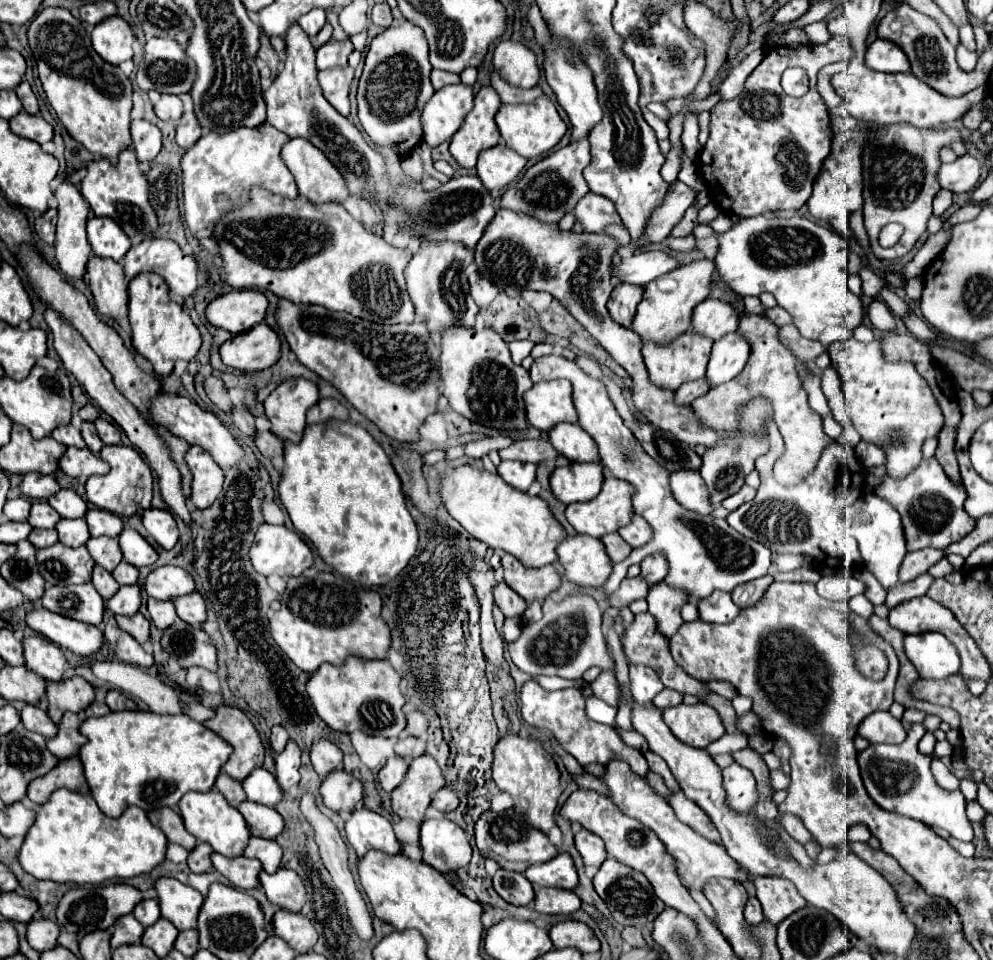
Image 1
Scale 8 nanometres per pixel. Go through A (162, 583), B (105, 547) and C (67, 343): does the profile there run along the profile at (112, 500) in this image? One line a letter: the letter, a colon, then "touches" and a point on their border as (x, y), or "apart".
A: apart
B: apart
C: touches (142, 455)

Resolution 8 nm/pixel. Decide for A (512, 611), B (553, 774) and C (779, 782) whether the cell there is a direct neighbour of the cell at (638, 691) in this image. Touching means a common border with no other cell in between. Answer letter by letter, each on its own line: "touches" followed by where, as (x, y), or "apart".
A: apart
B: apart
C: apart

